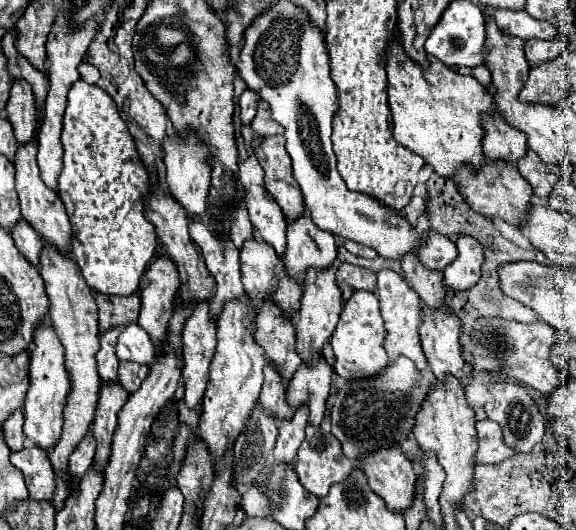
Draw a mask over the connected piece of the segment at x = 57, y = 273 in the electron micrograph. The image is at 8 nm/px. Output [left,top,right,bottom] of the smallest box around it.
[41,247,101,477]

